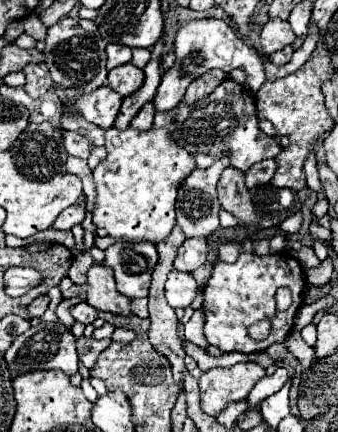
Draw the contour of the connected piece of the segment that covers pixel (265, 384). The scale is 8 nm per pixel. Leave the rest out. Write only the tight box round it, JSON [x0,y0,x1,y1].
[247,367,289,407]

